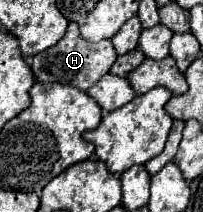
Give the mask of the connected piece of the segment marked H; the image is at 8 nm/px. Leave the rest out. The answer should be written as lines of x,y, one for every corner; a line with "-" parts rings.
70,22
68,24
68,30
64,34
64,38
54,44
52,48
36,54
32,58
32,72
36,76
38,82
58,82
58,84
70,84
74,88
80,88
80,90
88,90
92,88
104,74
110,72
110,66
114,64
116,60
116,50
112,48
112,42
110,40
100,40
96,44
84,40
80,36
80,30
78,30
78,24

